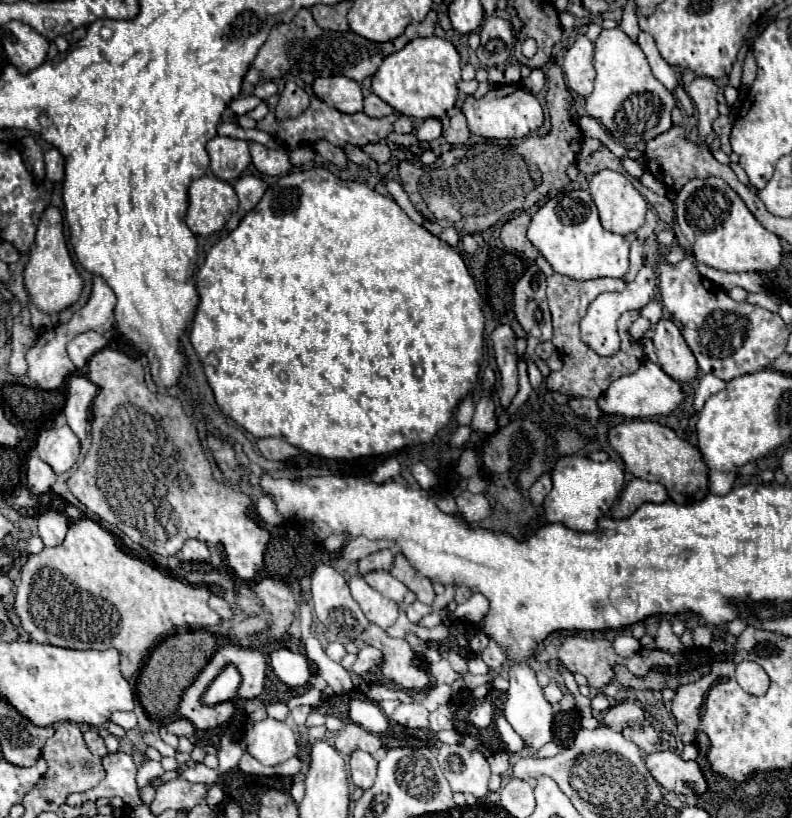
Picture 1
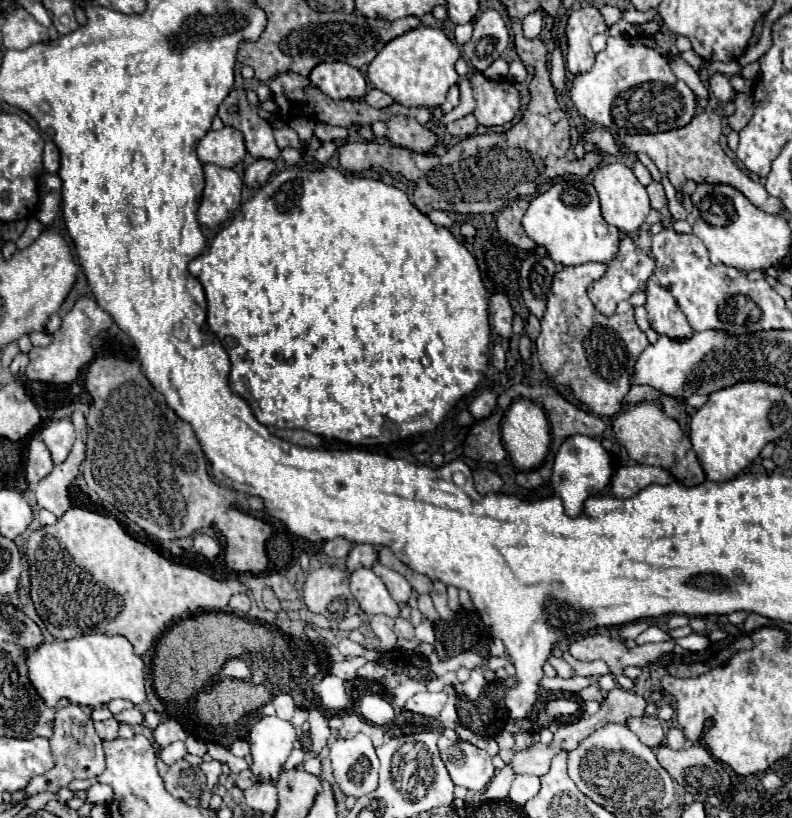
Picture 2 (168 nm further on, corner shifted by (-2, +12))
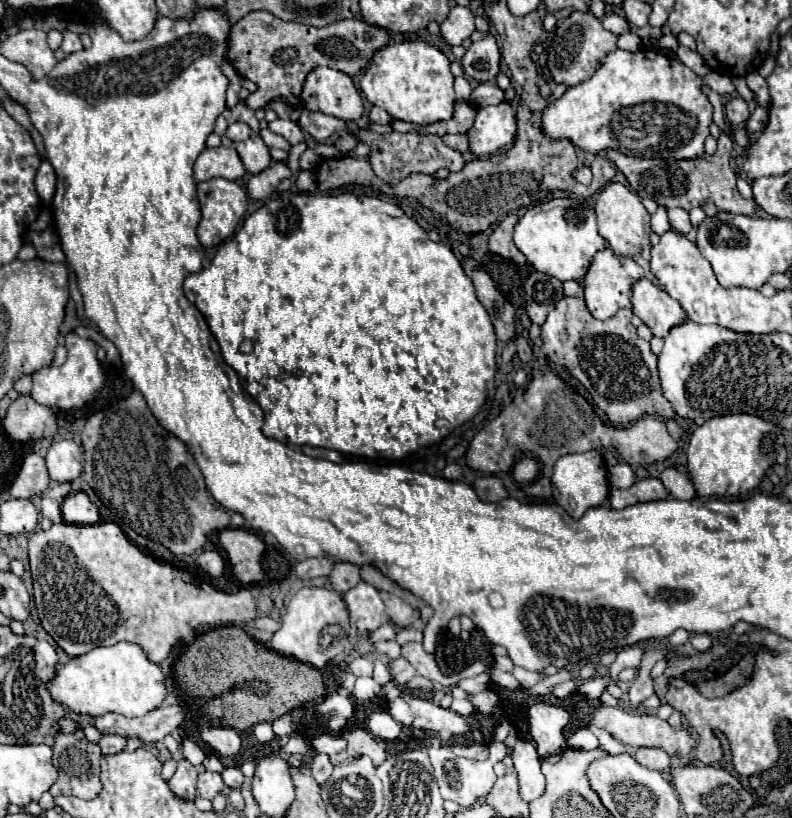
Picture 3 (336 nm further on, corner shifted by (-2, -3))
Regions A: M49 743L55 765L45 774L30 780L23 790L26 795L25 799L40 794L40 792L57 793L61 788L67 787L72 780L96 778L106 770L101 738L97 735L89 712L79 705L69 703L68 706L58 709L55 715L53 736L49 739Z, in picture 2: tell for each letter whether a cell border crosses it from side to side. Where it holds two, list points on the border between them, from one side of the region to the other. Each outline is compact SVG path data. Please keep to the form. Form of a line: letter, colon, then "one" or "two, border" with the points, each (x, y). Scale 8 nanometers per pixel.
A: one

